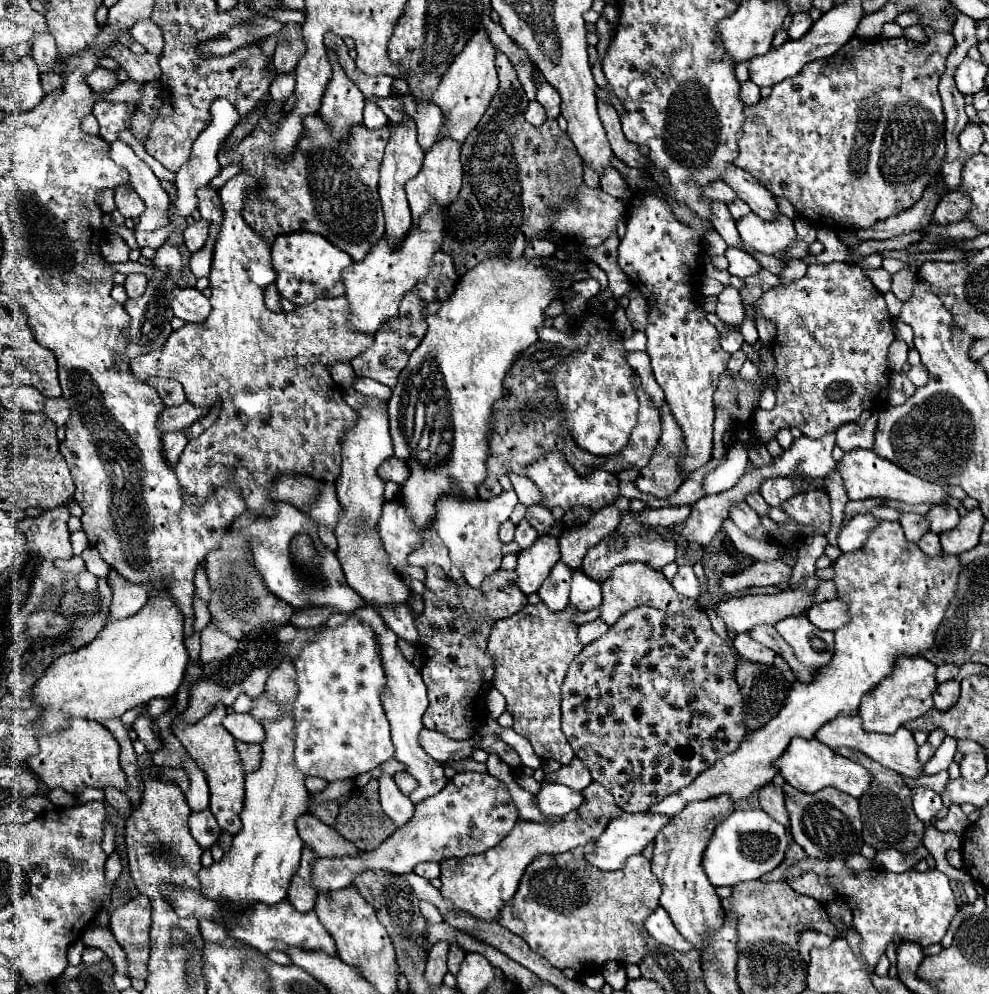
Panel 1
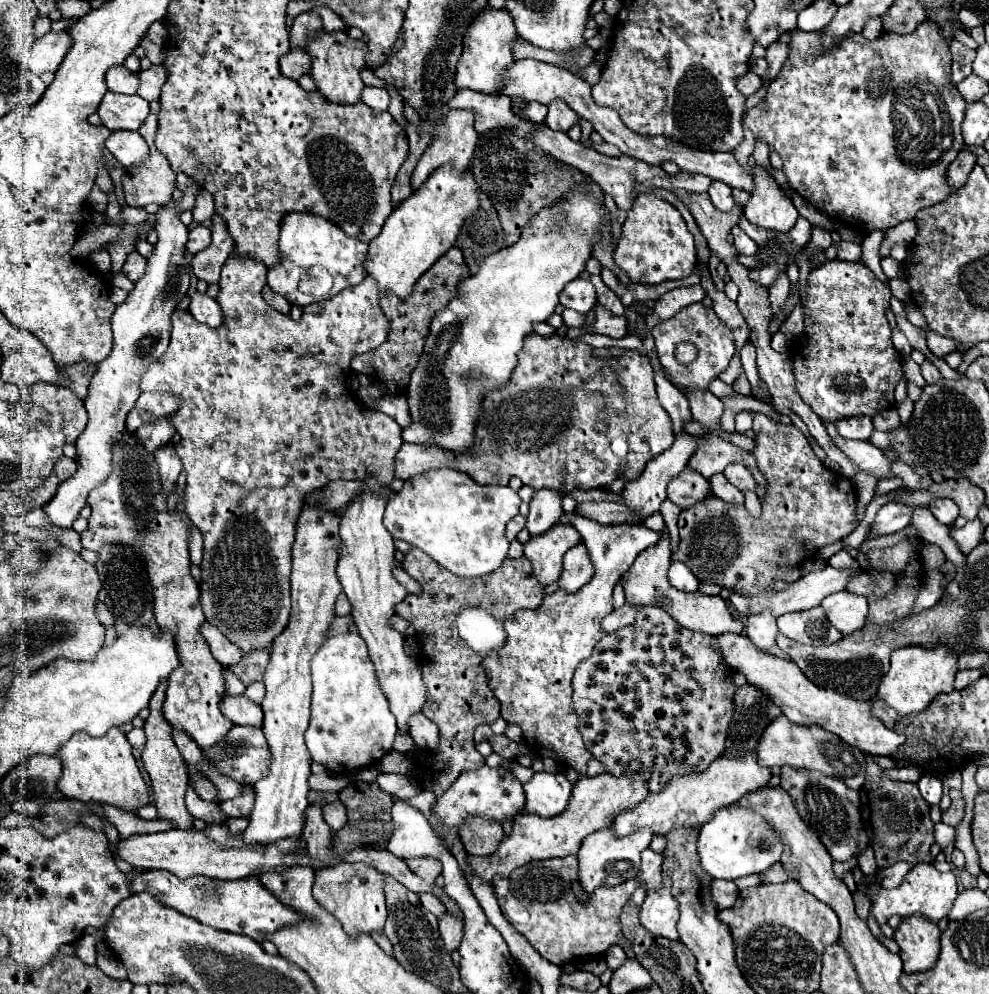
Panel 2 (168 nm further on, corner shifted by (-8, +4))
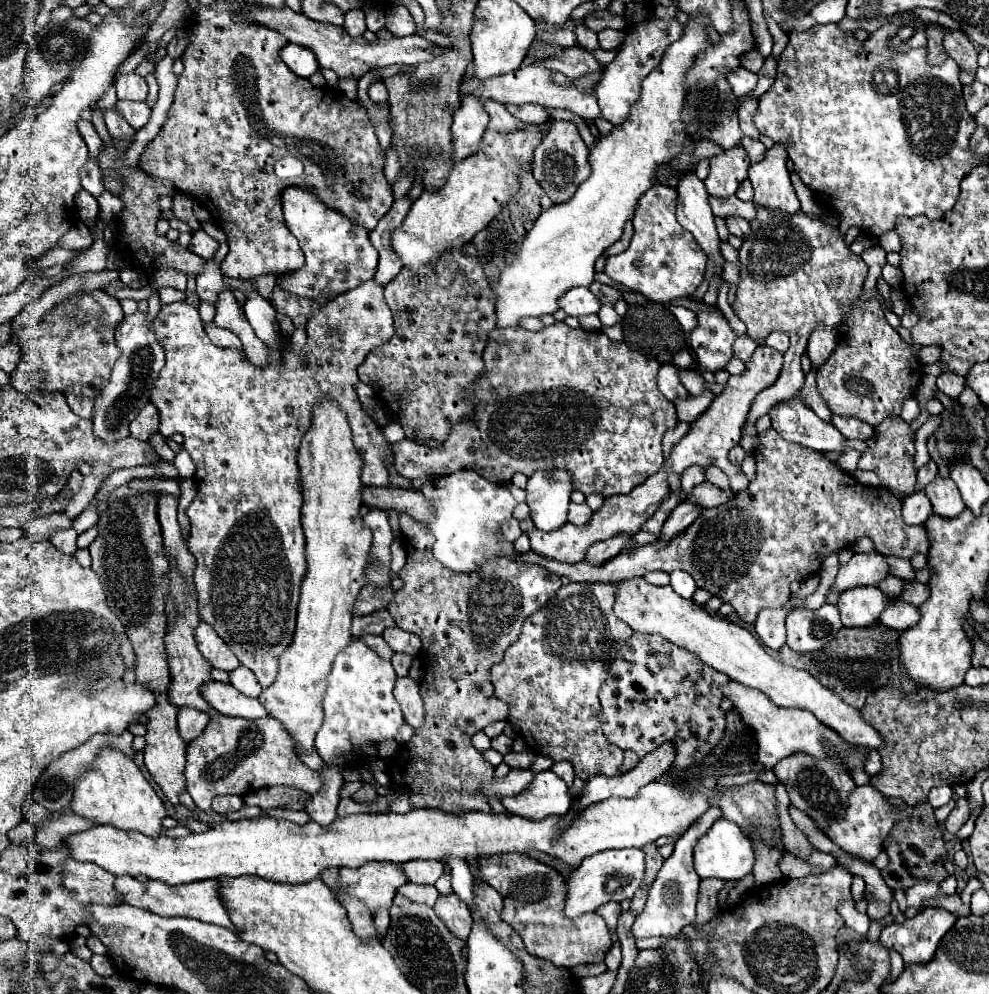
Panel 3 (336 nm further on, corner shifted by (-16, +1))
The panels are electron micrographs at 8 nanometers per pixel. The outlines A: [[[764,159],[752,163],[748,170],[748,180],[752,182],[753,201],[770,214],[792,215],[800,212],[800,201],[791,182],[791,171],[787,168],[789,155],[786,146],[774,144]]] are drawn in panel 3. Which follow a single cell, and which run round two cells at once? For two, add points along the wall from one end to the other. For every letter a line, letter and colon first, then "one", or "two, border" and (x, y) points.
A: one

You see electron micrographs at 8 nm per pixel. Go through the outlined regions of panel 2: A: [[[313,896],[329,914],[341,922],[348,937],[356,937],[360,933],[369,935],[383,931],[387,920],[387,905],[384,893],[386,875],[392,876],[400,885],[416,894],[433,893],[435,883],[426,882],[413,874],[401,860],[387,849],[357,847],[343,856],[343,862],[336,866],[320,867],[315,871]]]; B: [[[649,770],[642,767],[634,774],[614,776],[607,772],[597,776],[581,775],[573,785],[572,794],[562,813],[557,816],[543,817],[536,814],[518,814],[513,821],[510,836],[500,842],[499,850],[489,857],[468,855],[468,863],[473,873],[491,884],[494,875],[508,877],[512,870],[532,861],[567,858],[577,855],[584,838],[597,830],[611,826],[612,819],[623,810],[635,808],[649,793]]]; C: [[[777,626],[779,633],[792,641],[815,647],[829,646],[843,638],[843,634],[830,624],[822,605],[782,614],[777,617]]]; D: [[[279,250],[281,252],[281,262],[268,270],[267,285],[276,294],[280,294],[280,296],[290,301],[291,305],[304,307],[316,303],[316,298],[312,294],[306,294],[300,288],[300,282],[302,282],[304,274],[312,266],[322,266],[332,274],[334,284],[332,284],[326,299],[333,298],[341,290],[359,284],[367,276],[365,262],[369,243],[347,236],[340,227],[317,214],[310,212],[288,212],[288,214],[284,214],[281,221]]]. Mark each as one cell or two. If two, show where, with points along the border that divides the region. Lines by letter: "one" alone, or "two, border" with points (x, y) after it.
A: two, border (343, 861), (367, 863), (385, 875)
B: one
C: one
D: one

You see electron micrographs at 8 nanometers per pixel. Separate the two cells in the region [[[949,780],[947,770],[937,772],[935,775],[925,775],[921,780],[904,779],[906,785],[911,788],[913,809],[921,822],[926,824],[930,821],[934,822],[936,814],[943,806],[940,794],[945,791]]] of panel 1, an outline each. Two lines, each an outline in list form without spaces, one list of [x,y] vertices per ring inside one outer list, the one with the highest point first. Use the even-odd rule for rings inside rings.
[[[947,770],[937,772],[935,775],[925,775],[921,780],[905,778],[904,782],[908,785],[909,788],[916,788],[916,786],[924,786],[934,790],[938,795],[942,794],[946,788],[946,784],[949,782],[949,774]]]
[[[916,786],[911,789],[912,805],[914,812],[921,822],[928,824],[928,822],[935,819],[940,808],[942,808],[942,798],[934,790],[924,786]]]

